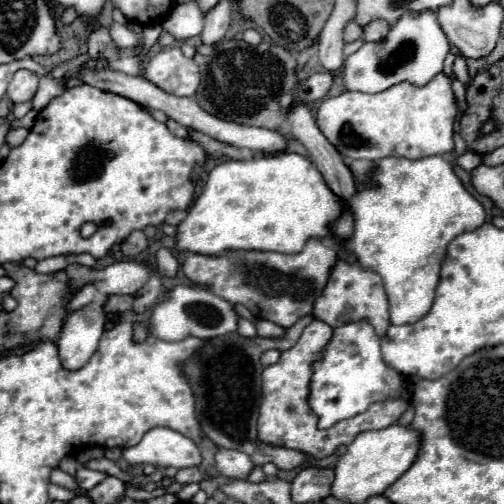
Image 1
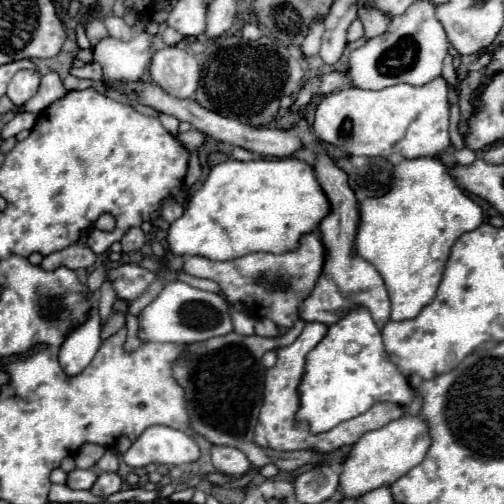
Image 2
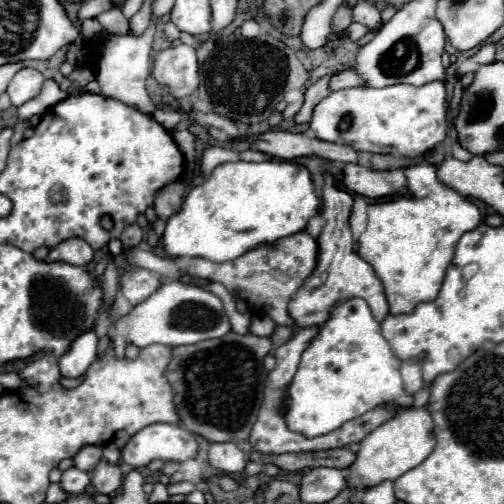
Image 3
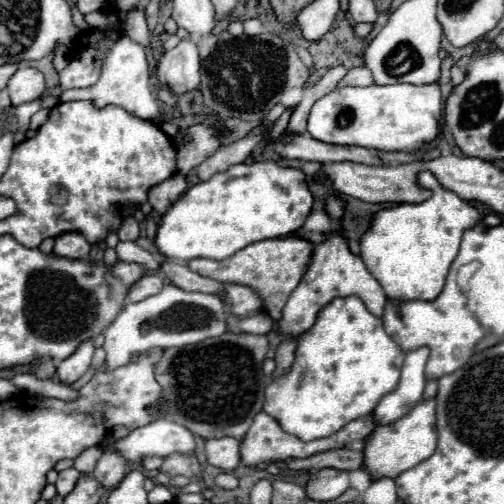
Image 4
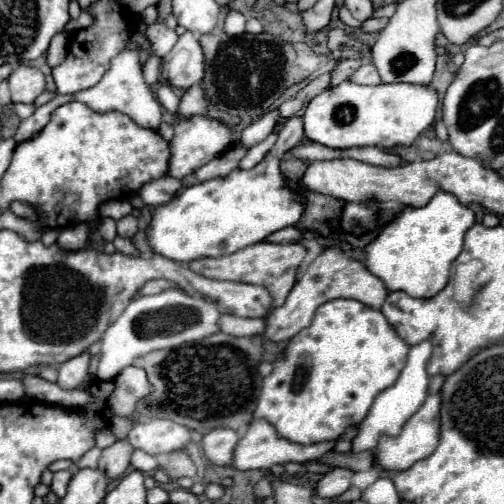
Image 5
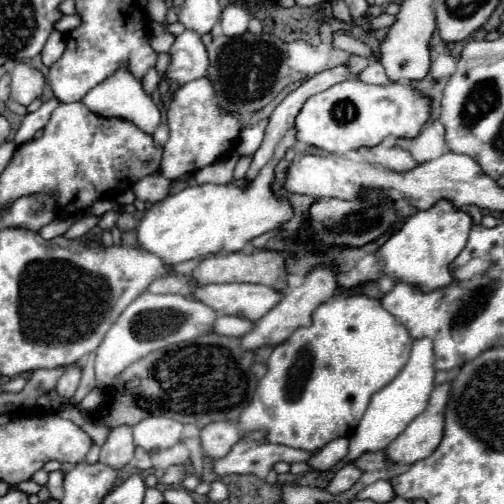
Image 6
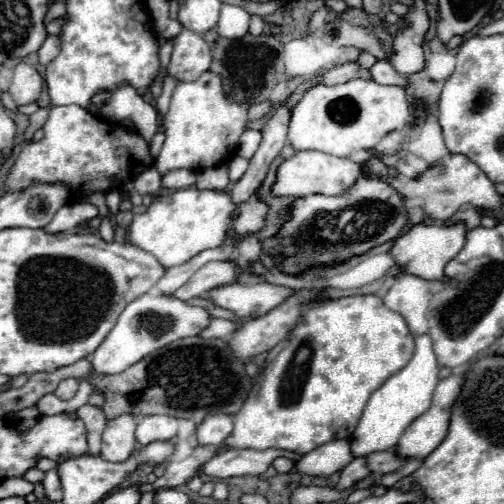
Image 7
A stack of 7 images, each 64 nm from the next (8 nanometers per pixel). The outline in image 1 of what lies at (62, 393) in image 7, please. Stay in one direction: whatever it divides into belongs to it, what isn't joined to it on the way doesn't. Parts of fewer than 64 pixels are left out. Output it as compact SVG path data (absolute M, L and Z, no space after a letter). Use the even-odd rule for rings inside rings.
M88 304L72 312L58 338L60 362L66 370L80 370L96 352L104 332L106 314L100 304Z

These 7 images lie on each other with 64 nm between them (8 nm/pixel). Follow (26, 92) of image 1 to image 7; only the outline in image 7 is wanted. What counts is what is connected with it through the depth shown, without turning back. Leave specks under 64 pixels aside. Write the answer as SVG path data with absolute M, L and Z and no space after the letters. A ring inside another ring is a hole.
M22 62L14 68L10 94L16 104L32 104L38 100L38 96L42 92L42 84L44 84L44 80L38 74L38 70L34 66Z

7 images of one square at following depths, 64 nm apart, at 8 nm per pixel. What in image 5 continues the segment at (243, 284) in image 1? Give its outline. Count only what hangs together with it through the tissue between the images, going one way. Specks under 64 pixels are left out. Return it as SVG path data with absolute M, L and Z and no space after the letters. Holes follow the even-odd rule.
M258 242L258 244L246 246L228 256L194 260L194 262L190 262L190 268L192 268L192 272L196 272L200 276L208 276L212 280L234 280L234 282L266 286L270 290L270 294L274 296L274 306L280 306L294 286L296 270L302 264L304 256L306 256L306 248L302 244L262 244L262 242Z

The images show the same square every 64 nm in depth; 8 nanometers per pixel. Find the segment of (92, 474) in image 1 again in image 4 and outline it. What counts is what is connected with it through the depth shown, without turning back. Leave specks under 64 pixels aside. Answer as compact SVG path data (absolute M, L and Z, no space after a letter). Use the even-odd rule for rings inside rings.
M70 468L70 470L64 470L64 472L60 472L58 474L58 480L56 480L56 492L60 494L60 496L66 496L66 494L70 494L72 492L72 488L74 488L74 484L78 482L78 478L80 478L80 472L76 470L76 468Z

